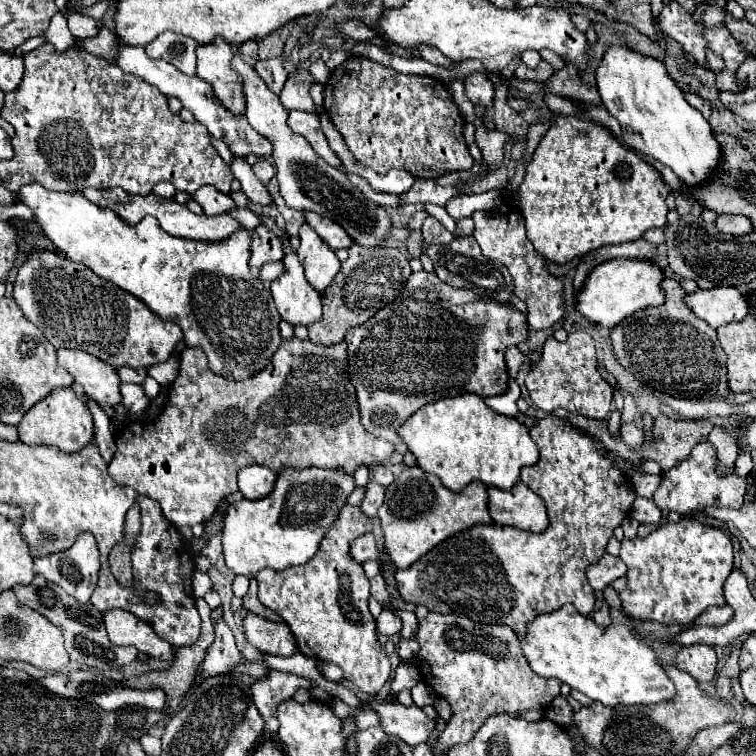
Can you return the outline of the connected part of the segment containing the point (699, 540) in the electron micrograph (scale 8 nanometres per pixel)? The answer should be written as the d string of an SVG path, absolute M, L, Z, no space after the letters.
M694 519L668 523L644 539L624 539L620 559L628 567L628 587L620 593L620 599L624 613L634 619L692 629L696 617L708 607L726 603L722 585L734 567L734 555L732 541L722 529L702 525Z

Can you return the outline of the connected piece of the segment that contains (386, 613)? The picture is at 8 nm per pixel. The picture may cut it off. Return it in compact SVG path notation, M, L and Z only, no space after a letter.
M384 609L380 613L380 617L376 619L376 631L380 635L392 637L392 635L398 635L400 629L402 629L402 619L398 617L398 613L394 609Z

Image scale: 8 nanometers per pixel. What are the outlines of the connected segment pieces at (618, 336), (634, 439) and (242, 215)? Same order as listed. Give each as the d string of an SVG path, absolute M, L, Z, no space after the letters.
M666 277L662 283L666 303L660 307L642 309L612 329L612 343L616 361L650 389L658 389L682 399L722 399L730 395L726 353L720 347L716 331L706 321L694 317L688 309L682 285Z
M622 425L620 431L622 431L624 443L628 443L628 445L632 445L632 447L642 445L642 429L640 429L638 425Z
M234 207L234 209L230 209L230 211L228 211L228 215L230 215L230 217L234 217L234 219L238 219L238 221L240 221L240 225L244 225L246 229L248 229L248 227L250 227L250 229L258 227L258 217L256 217L250 209Z

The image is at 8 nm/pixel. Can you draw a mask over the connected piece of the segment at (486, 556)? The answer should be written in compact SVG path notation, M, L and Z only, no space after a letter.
M546 415L530 429L530 437L540 449L540 461L534 467L522 469L520 479L538 497L542 497L548 509L550 525L542 533L502 529L502 525L496 523L482 523L460 531L420 557L414 567L396 571L396 585L402 599L414 601L416 605L422 603L430 611L434 609L444 615L454 613L480 623L508 625L518 635L526 633L526 623L538 613L560 609L564 603L572 603L582 615L588 615L594 609L594 589L584 577L586 567L604 555L612 531L630 515L636 493L624 471L610 459L606 445L598 437L580 431L570 421L556 415Z

